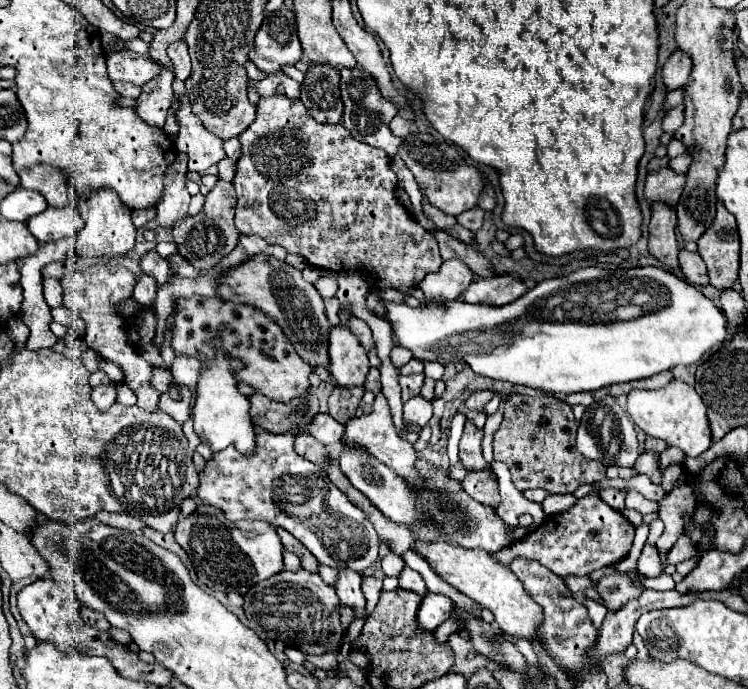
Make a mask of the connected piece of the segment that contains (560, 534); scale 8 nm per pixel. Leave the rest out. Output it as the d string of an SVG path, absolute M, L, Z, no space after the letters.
M639 474L630 479L610 479L604 478L600 482L594 484L594 490L576 500L576 504L562 512L562 514L554 514L550 518L546 518L536 530L532 530L526 538L514 542L510 548L504 548L496 554L492 554L496 558L496 562L500 562L502 566L510 566L514 558L526 558L526 560L536 560L542 566L546 566L548 570L552 570L554 574L558 574L560 578L566 576L588 576L590 572L602 568L602 566L610 566L610 564L618 564L622 558L628 556L630 548L632 548L632 540L634 540L634 526L614 508L610 508L602 498L600 498L600 488L635 488L648 500L659 502L666 494L661 485L656 485L643 474Z

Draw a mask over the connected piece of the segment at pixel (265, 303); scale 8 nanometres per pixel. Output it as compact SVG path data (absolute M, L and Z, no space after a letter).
M256 256L242 264L242 268L234 268L234 272L228 272L228 276L220 280L218 296L222 296L224 300L248 302L262 308L262 312L266 312L270 318L278 322L278 326L284 330L288 340L292 340L296 352L302 356L306 364L310 364L312 368L316 366L328 368L330 322L324 314L324 300L312 284L304 282L300 270L272 256Z

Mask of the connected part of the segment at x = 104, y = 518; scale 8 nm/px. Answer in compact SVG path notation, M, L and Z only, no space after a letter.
M98 512L96 518L104 524L110 524L110 526L116 526L122 530L130 530L130 532L142 532L142 528L144 528L142 520L126 516L126 514L118 514L118 512Z

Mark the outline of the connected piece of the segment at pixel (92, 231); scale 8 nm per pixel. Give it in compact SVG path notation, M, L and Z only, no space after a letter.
M94 192L94 196L86 196L86 200L74 200L80 216L84 220L84 228L78 232L76 252L82 258L118 258L126 256L136 240L136 228L130 220L130 210L114 196L114 192Z

